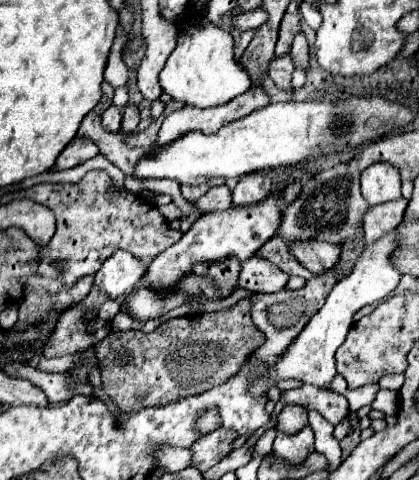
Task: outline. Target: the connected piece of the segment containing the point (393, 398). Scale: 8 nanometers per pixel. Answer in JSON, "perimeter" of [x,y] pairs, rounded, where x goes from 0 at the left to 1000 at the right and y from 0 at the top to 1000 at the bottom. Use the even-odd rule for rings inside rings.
{"perimeter":[[[902,813],[883,846],[893,854],[912,854],[921,867],[936,867],[936,858],[950,858],[950,842],[955,842],[955,825],[945,813]]]}

